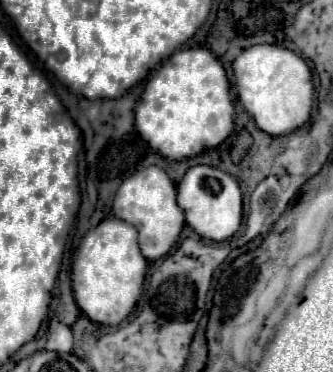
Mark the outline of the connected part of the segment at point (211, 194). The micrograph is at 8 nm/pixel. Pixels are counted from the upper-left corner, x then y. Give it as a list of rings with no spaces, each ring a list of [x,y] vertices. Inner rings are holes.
[[[209,165],[191,167],[177,185],[177,203],[185,213],[187,225],[203,239],[225,241],[237,233],[243,217],[243,195],[239,183],[225,171]]]

